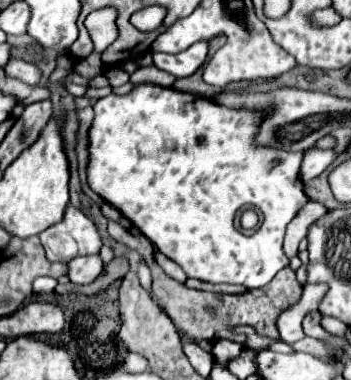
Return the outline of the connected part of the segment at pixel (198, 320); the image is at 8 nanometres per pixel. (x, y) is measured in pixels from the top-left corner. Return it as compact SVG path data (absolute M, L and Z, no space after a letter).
M111 219L107 221L107 231L115 241L125 243L127 247L131 247L139 255L143 255L143 259L145 259L145 263L149 263L149 269L151 269L151 275L153 275L153 291L155 291L157 299L165 307L167 315L175 321L175 325L193 339L223 339L225 337L225 339L233 339L233 341L243 344L247 340L246 335L237 335L235 329L243 327L243 325L249 325L259 335L267 335L272 339L281 340L279 329L277 329L277 319L285 311L285 307L295 305L295 301L299 301L301 295L303 295L303 287L295 279L295 271L289 269L289 267L281 269L267 287L249 289L247 293L241 293L241 295L205 293L205 291L189 289L183 283L177 283L177 281L169 279L161 271L161 267L155 263L155 257L153 257L153 245L147 241L147 237L131 235L127 229L123 229L117 221L111 221Z

